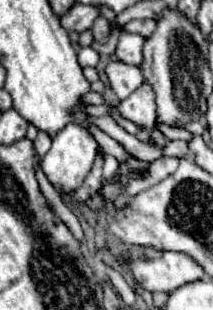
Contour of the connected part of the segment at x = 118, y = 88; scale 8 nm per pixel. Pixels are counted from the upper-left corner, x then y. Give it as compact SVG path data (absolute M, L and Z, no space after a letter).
M111 61L107 65L107 77L111 81L111 89L119 99L127 99L135 89L143 85L141 69L135 65L127 65L121 61Z

